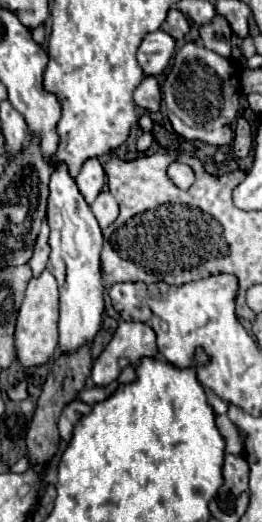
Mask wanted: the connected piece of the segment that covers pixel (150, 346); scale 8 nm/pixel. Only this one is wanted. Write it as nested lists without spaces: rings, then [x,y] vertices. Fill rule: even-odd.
[[[122,321],[106,345],[102,355],[94,361],[92,383],[96,387],[106,387],[118,379],[118,375],[128,365],[136,365],[144,357],[156,357],[156,333],[144,323]]]

